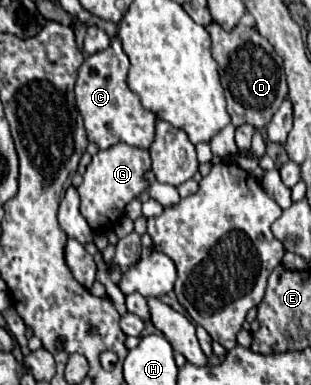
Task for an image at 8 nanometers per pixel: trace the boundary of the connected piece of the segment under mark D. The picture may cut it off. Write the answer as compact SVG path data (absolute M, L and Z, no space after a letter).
M214 22L206 30L212 36L212 54L220 68L220 80L226 90L228 114L232 116L234 128L250 124L256 130L262 130L276 114L282 100L288 96L282 58L274 52L274 46L254 28L238 24L232 32L226 32Z

